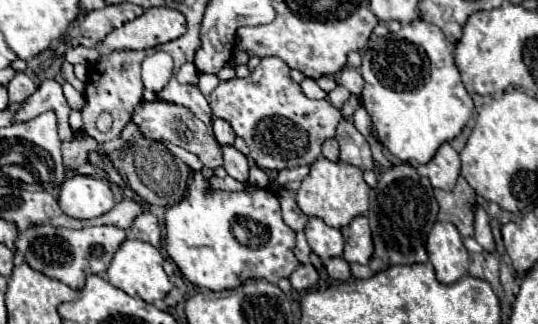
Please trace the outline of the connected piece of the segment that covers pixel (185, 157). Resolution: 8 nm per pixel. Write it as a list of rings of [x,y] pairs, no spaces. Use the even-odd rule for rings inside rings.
[[[162,141],[162,143],[168,147],[174,156],[184,161],[193,171],[199,171],[202,169],[203,164],[196,155],[182,149],[181,147],[175,146],[172,143],[168,143],[167,141]]]

